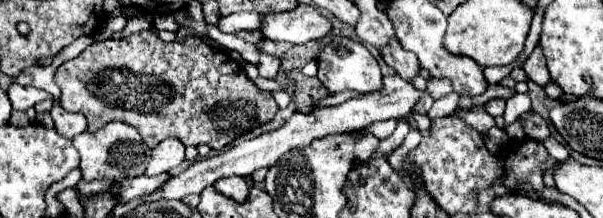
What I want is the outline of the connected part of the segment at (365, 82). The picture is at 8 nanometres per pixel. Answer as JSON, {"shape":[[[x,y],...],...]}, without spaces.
{"shape":[[[334,38],[332,44],[328,44],[324,50],[320,50],[320,64],[318,64],[318,80],[330,90],[330,92],[344,92],[344,90],[356,90],[356,92],[378,92],[384,88],[382,84],[382,72],[378,60],[370,54],[370,50],[354,40],[348,38]]]}

